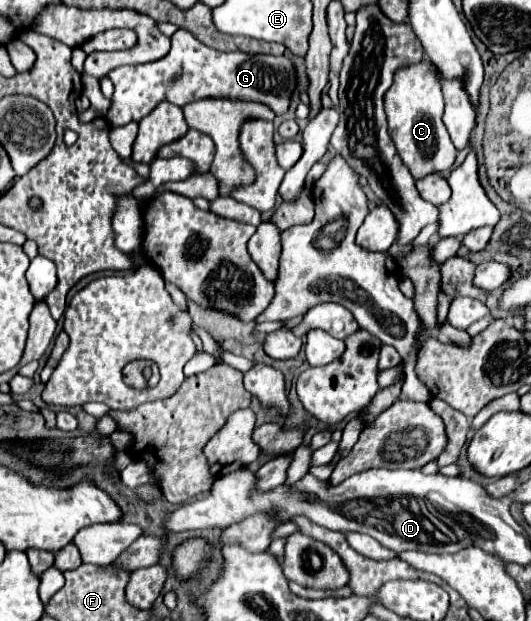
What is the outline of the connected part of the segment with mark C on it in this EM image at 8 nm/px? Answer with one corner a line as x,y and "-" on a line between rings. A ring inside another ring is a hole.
424,58
418,64
408,64
396,70
394,84
386,92
384,106
386,106
390,136
414,180
452,168
458,152
452,146
448,130
442,122
442,112
444,112
442,86
436,66
428,58

